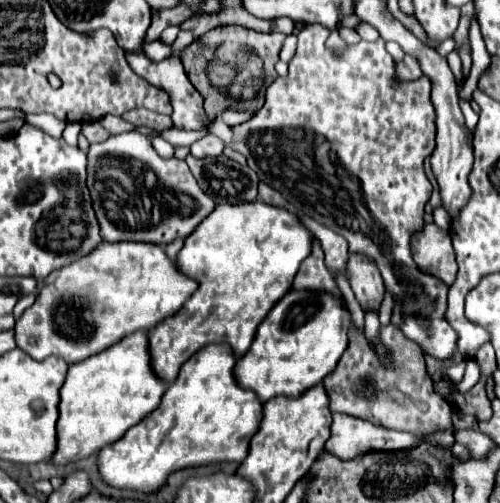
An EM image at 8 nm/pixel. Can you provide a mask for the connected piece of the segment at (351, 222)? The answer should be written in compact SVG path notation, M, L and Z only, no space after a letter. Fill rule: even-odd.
M307 25L299 33L297 53L289 61L289 75L287 77L279 77L279 79L273 81L273 85L269 85L267 95L265 95L265 105L247 123L241 123L237 127L229 127L221 119L217 119L215 125L213 125L213 129L211 129L211 133L217 135L217 137L221 137L221 141L225 143L225 147L231 147L235 151L237 151L237 141L253 141L253 149L249 151L249 159L251 159L251 167L257 171L259 179L263 179L267 185L271 185L273 189L277 189L281 193L281 197L287 199L299 213L303 213L303 215L319 221L321 225L337 231L339 235L343 235L349 241L349 253L359 253L361 257L369 257L377 265L377 269L379 269L379 273L381 273L381 277L385 281L387 291L393 295L391 323L393 325L399 323L399 329L405 333L405 337L411 339L413 343L417 343L425 355L431 355L435 359L447 361L447 359L455 357L455 353L457 353L457 333L453 331L453 327L449 325L449 321L445 321L447 291L449 291L449 287L447 285L443 287L443 281L441 279L437 279L433 275L427 275L427 273L421 273L417 269L417 263L411 257L411 237L425 227L425 221L423 221L423 213L425 211L423 209L425 209L425 203L431 197L431 183L429 183L429 179L427 179L427 175L423 171L425 155L431 155L433 149L435 149L435 109L433 109L433 103L431 103L431 85L429 85L429 79L427 77L419 77L417 81L395 85L393 83L395 61L387 53L383 39L377 39L375 43L361 41L359 45L347 47L347 51L341 51L341 55L337 57L325 45L327 37L329 37L329 29L327 27L323 27L323 25Z

